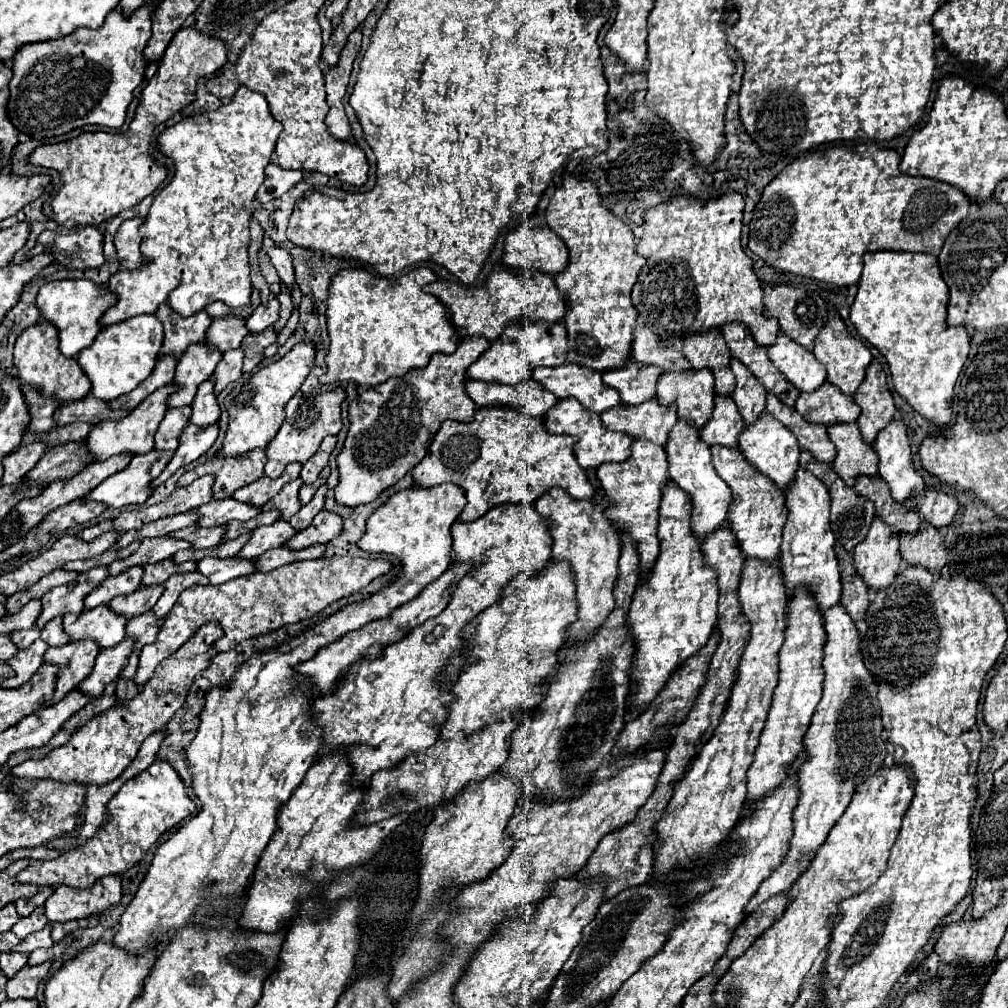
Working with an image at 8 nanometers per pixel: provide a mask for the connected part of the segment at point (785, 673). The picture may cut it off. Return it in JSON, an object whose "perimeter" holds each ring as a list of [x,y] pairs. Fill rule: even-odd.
{"perimeter":[[[799,589],[795,591],[789,605],[789,625],[785,631],[785,643],[779,651],[779,683],[773,693],[773,703],[767,713],[759,745],[755,749],[755,759],[747,771],[747,797],[739,821],[751,815],[751,811],[755,811],[755,805],[763,801],[769,791],[775,791],[775,787],[779,787],[783,779],[787,779],[791,763],[803,751],[803,737],[823,691],[823,643],[825,629],[821,613],[817,611],[811,595],[805,589]]]}

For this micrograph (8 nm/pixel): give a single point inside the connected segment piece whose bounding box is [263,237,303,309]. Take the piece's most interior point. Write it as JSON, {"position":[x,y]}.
{"position":[281,260]}

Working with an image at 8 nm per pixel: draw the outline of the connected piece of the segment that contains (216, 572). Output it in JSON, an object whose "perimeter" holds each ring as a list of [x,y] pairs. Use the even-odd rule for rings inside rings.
{"perimeter":[[[205,557],[197,563],[197,569],[211,581],[211,585],[221,585],[221,583],[227,583],[231,579],[237,579],[255,571],[253,561],[237,559],[237,557],[229,557],[229,559]]]}

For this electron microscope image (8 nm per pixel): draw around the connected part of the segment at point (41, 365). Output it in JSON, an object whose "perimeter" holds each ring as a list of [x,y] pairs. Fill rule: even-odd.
{"perimeter":[[[39,321],[37,325],[25,329],[17,343],[15,343],[15,353],[13,353],[13,365],[17,369],[17,377],[21,383],[29,383],[39,391],[43,397],[53,397],[57,399],[59,407],[79,401],[87,397],[91,383],[79,363],[71,357],[65,357],[59,351],[59,339],[57,339],[57,329],[49,321]]]}

